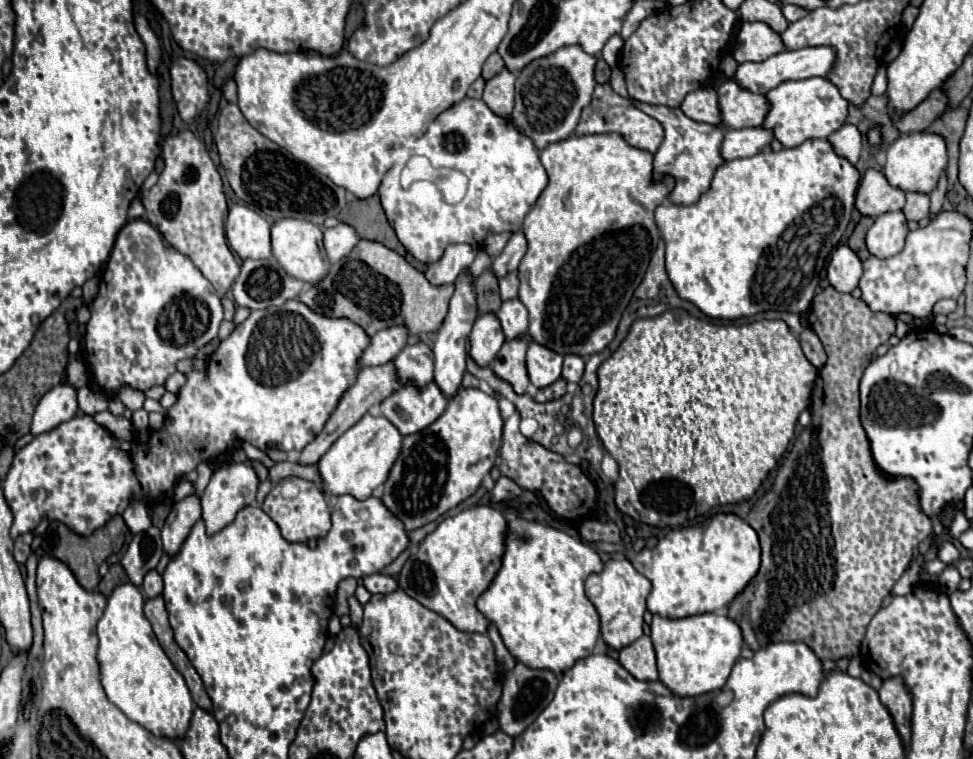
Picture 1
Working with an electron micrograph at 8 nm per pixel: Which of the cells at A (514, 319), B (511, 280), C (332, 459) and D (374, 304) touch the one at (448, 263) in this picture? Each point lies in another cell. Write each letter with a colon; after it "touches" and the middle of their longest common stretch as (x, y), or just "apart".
A: apart
B: apart
C: apart
D: touches (435, 284)

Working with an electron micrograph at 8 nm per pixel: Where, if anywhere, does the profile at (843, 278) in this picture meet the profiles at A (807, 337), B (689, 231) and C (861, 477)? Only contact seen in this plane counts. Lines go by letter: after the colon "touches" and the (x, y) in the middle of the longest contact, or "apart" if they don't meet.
A: apart
B: touches (829, 259)
C: touches (839, 290)

